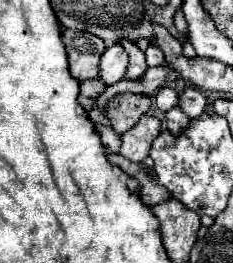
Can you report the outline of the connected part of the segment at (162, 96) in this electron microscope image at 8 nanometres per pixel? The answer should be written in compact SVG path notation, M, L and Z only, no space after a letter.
M160 90L156 94L156 104L162 112L166 112L166 108L178 104L178 92L176 90Z

